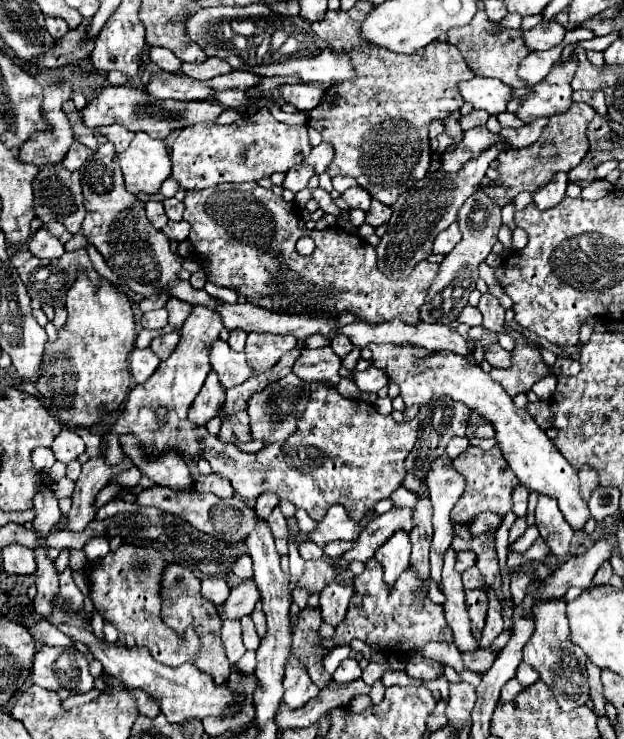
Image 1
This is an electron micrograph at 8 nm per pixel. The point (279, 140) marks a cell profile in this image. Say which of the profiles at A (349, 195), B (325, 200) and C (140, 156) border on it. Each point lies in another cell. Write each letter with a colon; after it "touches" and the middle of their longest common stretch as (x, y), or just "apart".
A: apart
B: apart
C: touches (170, 164)

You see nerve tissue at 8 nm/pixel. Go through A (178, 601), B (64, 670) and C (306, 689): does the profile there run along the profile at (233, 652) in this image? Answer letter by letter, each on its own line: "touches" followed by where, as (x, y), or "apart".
A: touches (223, 645)
B: apart
C: apart

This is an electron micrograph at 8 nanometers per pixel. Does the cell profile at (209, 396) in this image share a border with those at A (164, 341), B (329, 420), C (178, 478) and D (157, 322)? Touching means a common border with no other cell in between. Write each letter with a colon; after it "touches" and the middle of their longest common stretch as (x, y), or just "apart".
A: apart
B: touches (193, 401)
C: apart
D: apart

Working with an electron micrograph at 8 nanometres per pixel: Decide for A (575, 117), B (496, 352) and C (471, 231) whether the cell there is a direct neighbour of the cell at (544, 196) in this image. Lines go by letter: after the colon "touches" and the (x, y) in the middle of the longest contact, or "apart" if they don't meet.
A: touches (550, 181)
B: apart
C: apart

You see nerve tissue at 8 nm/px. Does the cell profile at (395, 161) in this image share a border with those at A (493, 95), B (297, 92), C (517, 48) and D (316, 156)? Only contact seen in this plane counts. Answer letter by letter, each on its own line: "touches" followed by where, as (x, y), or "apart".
A: touches (459, 89)
B: touches (319, 102)
C: touches (461, 56)
D: touches (333, 152)

